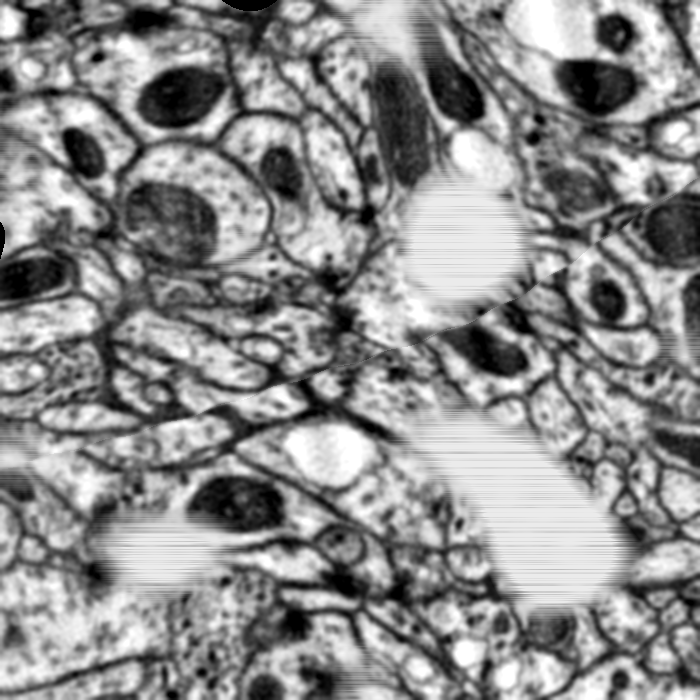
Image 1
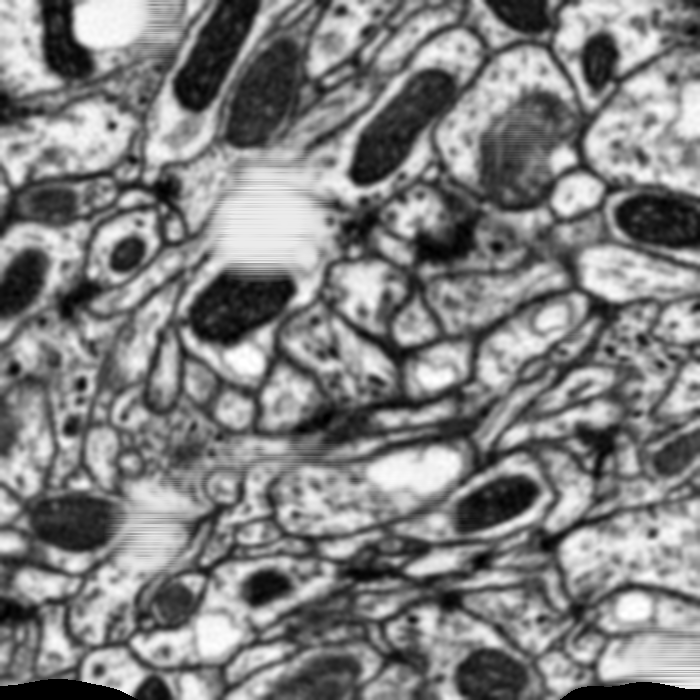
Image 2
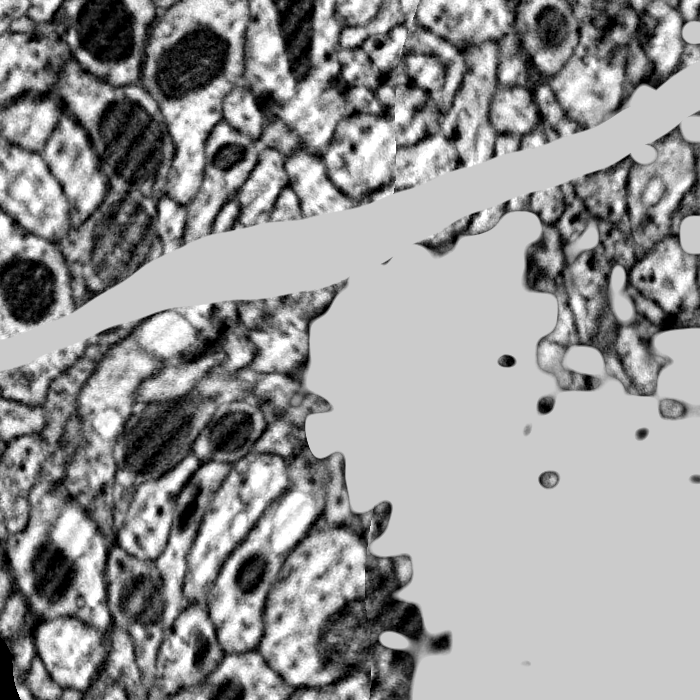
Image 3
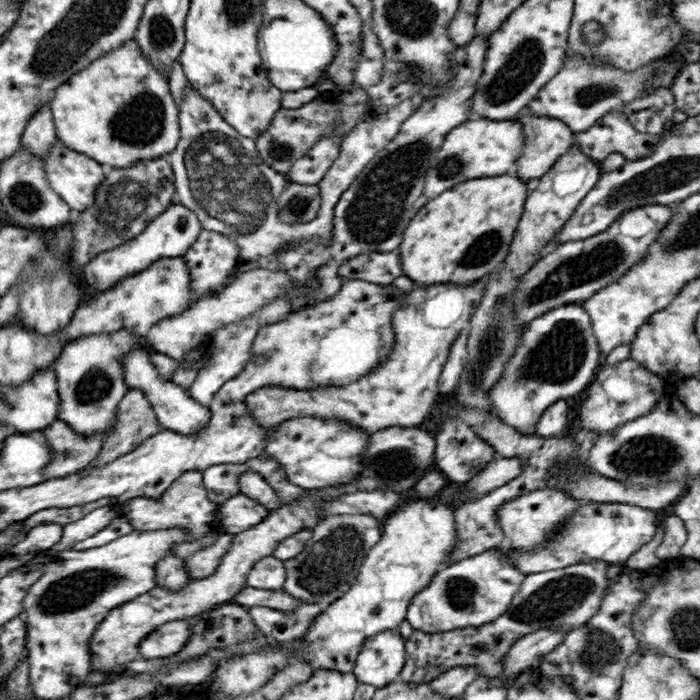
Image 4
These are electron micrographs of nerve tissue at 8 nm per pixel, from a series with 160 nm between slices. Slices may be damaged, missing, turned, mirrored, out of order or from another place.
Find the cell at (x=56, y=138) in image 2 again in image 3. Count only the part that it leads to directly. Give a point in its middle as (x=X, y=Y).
(x=70, y=155)

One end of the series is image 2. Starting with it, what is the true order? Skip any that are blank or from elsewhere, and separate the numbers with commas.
2, 1, 3, 4

